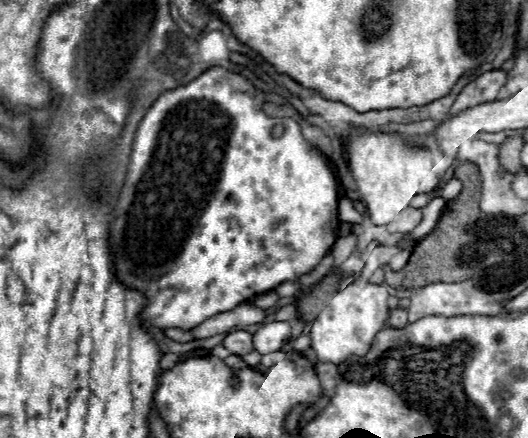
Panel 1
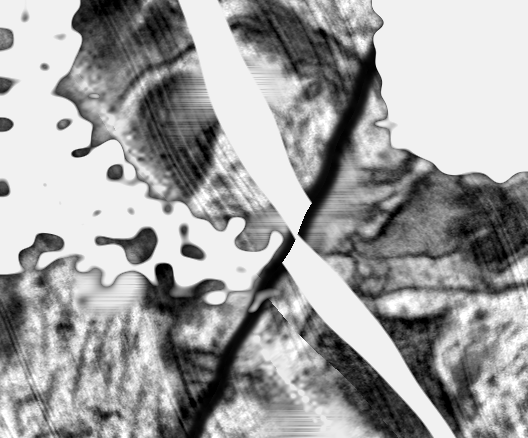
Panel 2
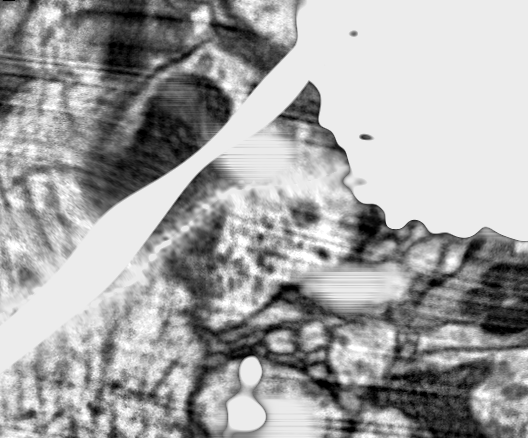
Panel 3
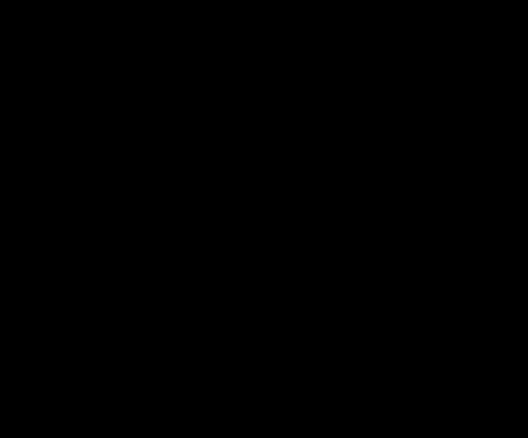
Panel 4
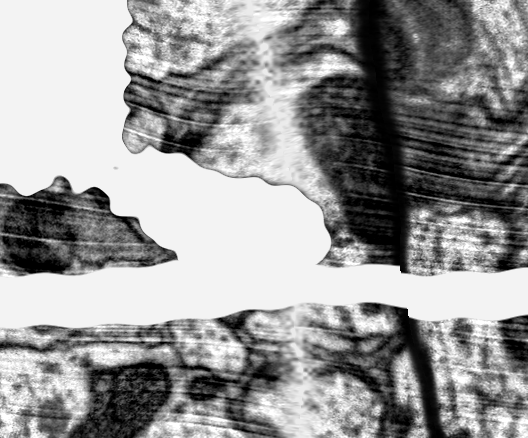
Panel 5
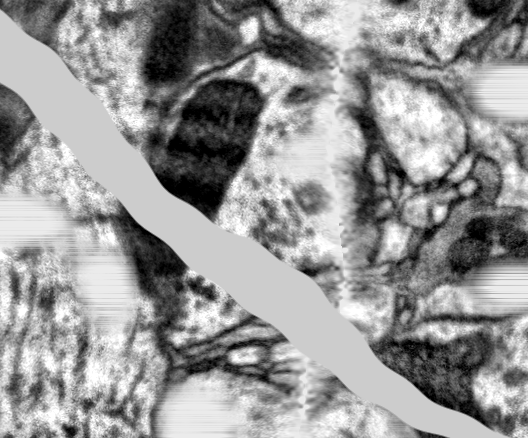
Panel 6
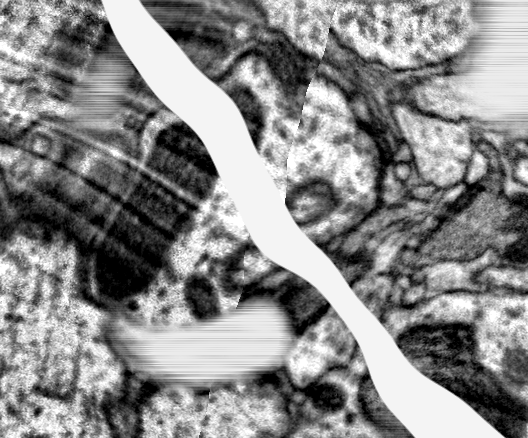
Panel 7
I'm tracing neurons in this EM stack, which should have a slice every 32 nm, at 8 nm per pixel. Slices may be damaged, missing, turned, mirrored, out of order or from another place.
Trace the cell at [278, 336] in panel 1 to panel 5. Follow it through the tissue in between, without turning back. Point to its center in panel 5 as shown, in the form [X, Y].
[263, 326]

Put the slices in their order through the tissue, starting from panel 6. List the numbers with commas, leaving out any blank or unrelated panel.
6, 3, 1, 2, 5, 7

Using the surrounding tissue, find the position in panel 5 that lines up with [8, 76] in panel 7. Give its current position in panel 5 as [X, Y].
[517, 45]

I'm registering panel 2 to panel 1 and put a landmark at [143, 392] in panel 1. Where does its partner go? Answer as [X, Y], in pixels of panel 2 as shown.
[171, 421]

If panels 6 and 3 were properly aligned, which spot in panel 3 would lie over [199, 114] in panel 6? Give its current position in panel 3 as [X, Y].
[167, 118]

